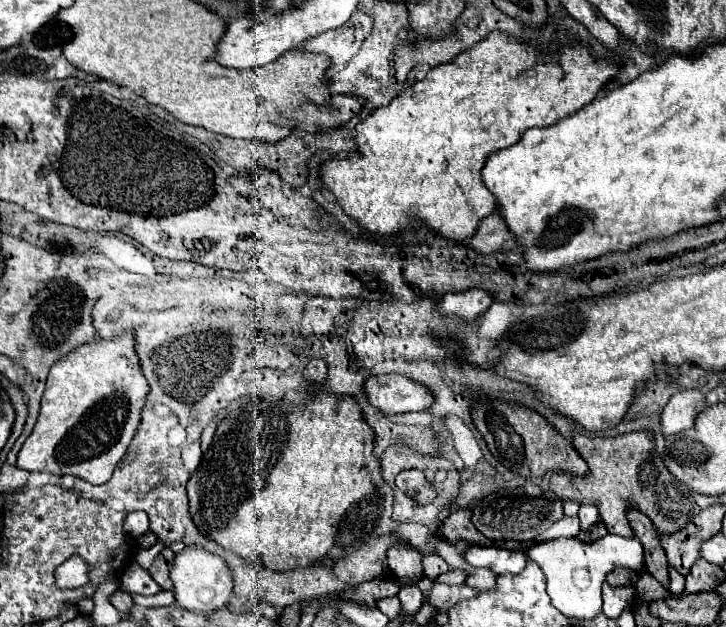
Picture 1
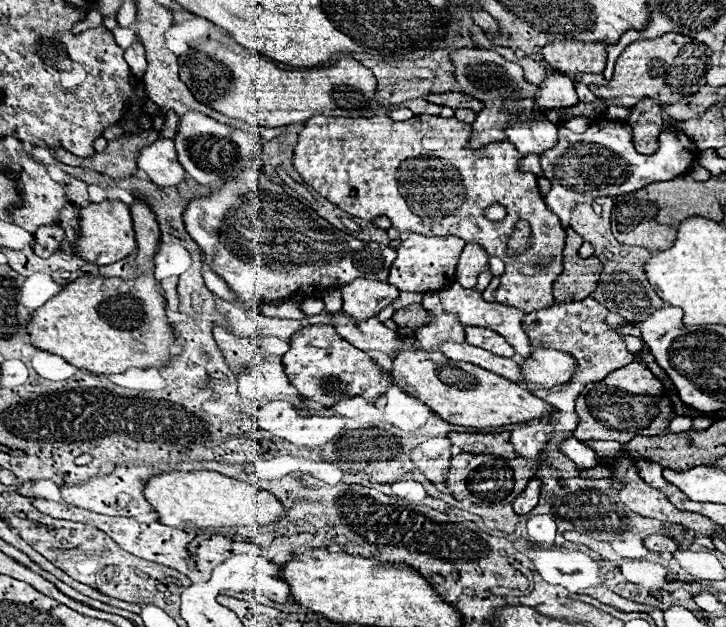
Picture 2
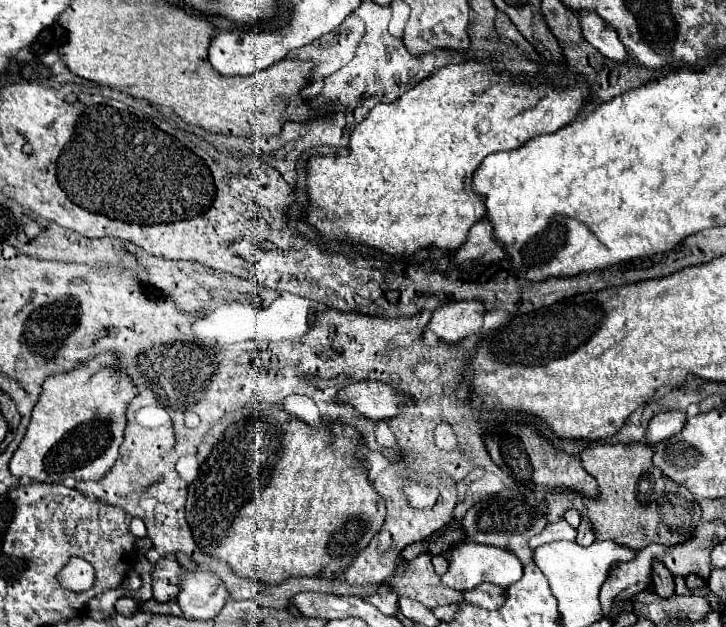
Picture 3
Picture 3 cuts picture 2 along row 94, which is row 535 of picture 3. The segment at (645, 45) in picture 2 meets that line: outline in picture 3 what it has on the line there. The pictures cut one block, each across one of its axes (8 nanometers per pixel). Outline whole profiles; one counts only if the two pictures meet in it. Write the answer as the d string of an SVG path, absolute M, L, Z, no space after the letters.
M628 442L616 446L598 444L584 448L580 452L580 460L584 468L596 478L600 496L588 498L578 490L556 488L546 496L550 506L548 522L558 522L566 508L576 508L580 516L594 522L596 540L614 540L634 550L642 550L654 542L666 546L682 544L702 518L702 510L686 488L674 484L668 476L662 476L662 472L654 468L652 452L654 450L646 442Z

